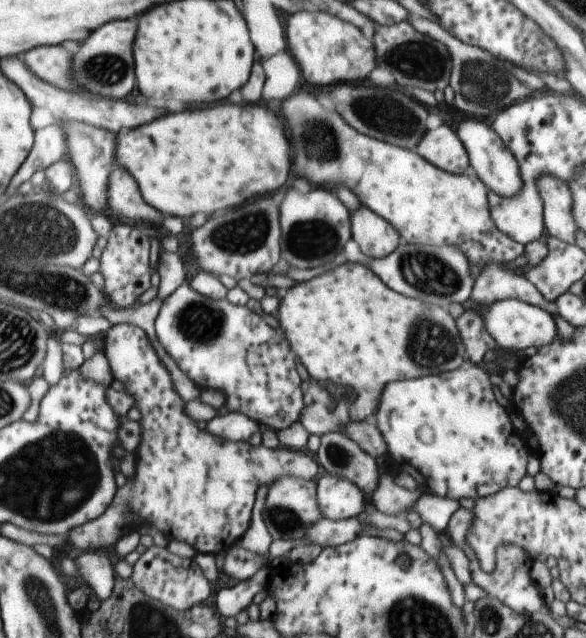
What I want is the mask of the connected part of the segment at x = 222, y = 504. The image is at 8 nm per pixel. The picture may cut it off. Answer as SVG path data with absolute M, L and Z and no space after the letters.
M112 324L109 327L105 335L104 351L110 359L114 379L124 385L124 391L134 401L132 410L136 422L141 427L138 453L133 453L138 455L136 475L134 475L136 479L134 479L132 489L126 483L126 487L122 491L118 491L118 499L114 499L114 507L110 507L110 511L102 519L96 519L94 523L86 523L86 527L76 527L70 531L70 539L74 541L72 543L74 547L88 549L88 551L90 549L100 549L100 551L112 549L112 545L116 545L120 538L128 535L134 529L134 525L138 525L138 523L130 521L134 517L126 515L126 513L136 511L138 515L142 515L148 521L146 525L156 527L167 542L187 543L194 547L197 553L216 557L217 553L232 547L248 529L250 511L254 505L254 495L258 485L267 486L278 477L288 476L315 480L321 474L314 456L301 453L299 448L290 447L286 443L281 442L275 448L266 448L261 444L252 446L248 441L230 443L230 441L224 441L222 437L218 439L216 435L210 435L206 429L200 431L182 413L184 401L176 395L169 372L154 353L144 331L132 324Z

